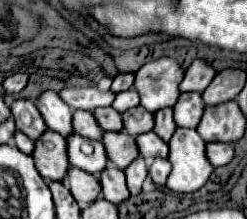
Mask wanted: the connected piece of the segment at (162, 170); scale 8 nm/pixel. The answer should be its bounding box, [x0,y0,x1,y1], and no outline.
[149,159,171,185]

